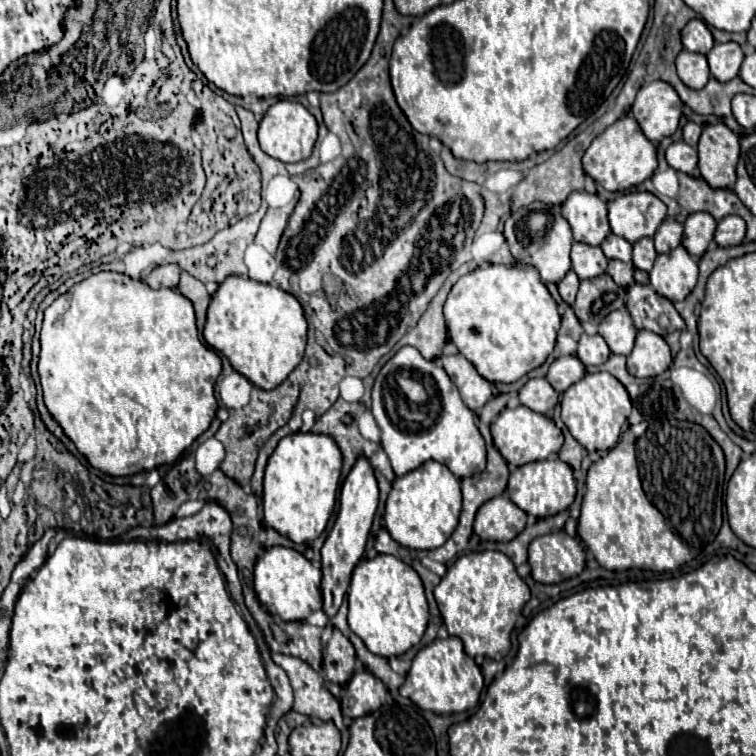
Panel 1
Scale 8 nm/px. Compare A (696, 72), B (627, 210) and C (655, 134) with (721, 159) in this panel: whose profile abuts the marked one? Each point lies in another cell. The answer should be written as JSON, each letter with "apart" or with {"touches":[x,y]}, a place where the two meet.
{"A":"apart","B":"apart","C":"apart"}

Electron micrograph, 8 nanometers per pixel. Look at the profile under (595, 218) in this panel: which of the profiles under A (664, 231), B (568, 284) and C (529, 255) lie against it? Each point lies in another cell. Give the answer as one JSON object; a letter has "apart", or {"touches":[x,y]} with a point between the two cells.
{"A":"apart","B":"apart","C":{"touches":[567,221]}}

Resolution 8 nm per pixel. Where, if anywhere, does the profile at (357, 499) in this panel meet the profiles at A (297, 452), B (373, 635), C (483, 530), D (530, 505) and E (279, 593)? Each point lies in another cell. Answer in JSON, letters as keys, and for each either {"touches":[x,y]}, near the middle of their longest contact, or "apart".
{"A":{"touches":[337,497]},"B":{"touches":[351,575]},"C":"apart","D":"apart","E":{"touches":[320,587]}}

